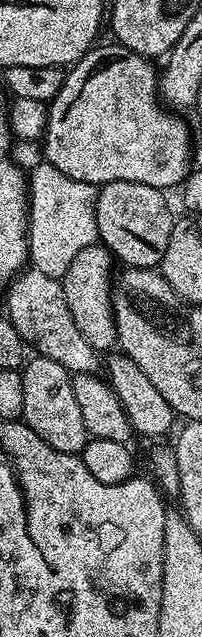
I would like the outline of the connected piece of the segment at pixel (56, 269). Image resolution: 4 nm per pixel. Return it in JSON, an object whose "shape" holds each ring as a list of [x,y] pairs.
{"shape":[[[51,163],[36,165],[28,173],[28,222],[26,236],[30,246],[29,262],[40,273],[61,280],[68,273],[68,265],[76,261],[76,255],[95,246],[96,201],[98,187],[88,181],[76,181]]]}

